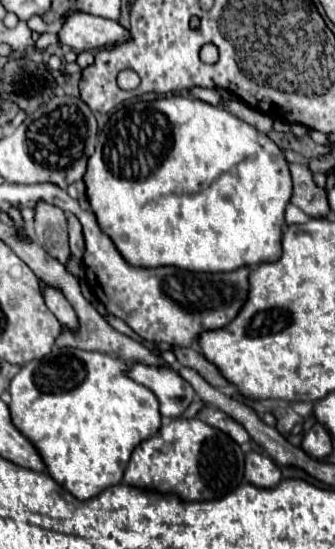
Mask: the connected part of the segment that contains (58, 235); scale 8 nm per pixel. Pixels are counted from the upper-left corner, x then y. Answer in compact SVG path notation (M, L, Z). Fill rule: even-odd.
M38 201L34 213L34 233L38 243L46 249L48 255L58 259L60 263L66 263L70 249L64 211L46 201Z

